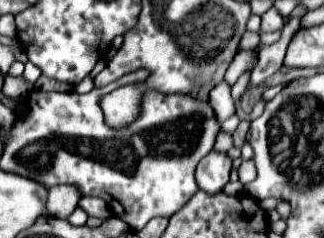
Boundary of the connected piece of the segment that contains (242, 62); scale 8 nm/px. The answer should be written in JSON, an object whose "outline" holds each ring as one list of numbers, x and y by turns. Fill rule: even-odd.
{"outline":[[252,48,252,50,244,50,244,52,236,54,236,58,232,60,232,64,230,64,228,72,226,72,226,82,230,86,234,86,242,74,254,70,254,66,258,62,258,52,260,52,258,48]]}

